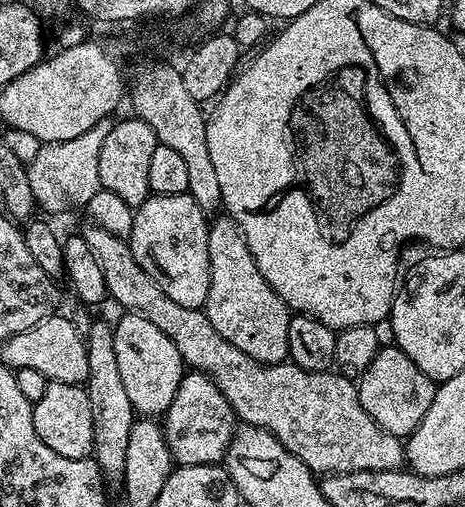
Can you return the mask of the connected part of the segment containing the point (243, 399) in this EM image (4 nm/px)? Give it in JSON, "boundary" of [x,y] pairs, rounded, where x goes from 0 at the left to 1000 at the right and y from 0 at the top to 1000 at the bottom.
{"boundary":[[[194,440],[181,444],[181,452],[174,452],[174,465],[191,481],[194,493],[200,495],[202,507],[217,523],[232,584],[243,594],[247,590],[262,604],[262,611],[303,621],[303,629],[320,629],[320,637],[333,639],[344,653],[355,653],[355,661],[363,661],[363,669],[372,669],[372,684],[381,684],[381,692],[389,692],[396,722],[422,736],[439,736],[475,771],[475,779],[484,779],[492,803],[520,836],[551,838],[578,850],[680,937],[757,933],[759,929],[837,929],[860,923],[869,915],[869,872],[837,850],[828,850],[828,842],[811,836],[794,819],[794,811],[785,811],[785,803],[776,803],[772,769],[757,746],[740,744],[727,732],[675,736],[624,716],[563,720],[559,712],[535,708],[535,700],[527,700],[527,692],[518,692],[510,684],[501,684],[501,677],[475,669],[467,645],[458,645],[458,637],[449,637],[437,609],[389,606],[389,598],[363,590],[363,582],[355,582],[355,574],[346,574],[346,566],[338,566],[338,550],[329,550],[308,533],[303,519],[295,519],[280,481],[267,469],[237,464],[234,456]]]}

